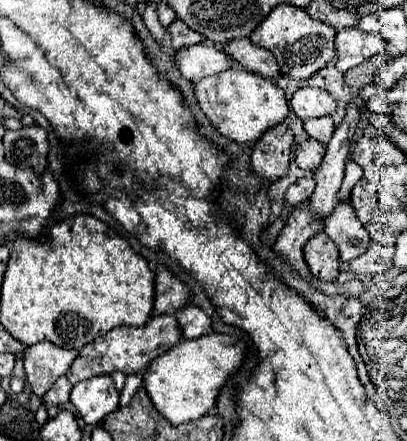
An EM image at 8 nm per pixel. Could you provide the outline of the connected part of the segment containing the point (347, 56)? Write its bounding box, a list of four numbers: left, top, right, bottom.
[334,27,386,73]

